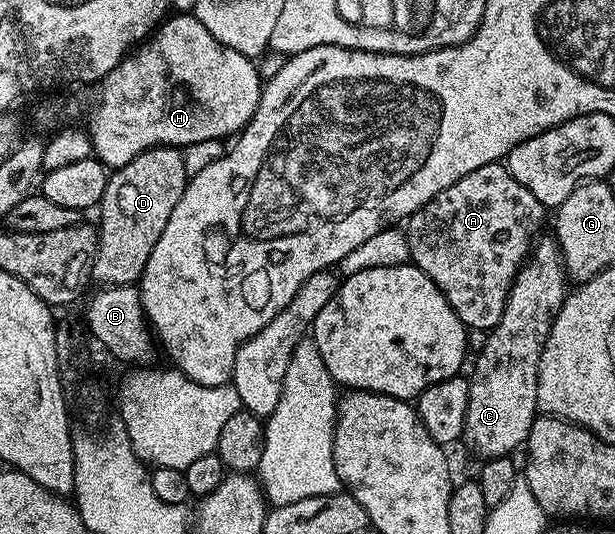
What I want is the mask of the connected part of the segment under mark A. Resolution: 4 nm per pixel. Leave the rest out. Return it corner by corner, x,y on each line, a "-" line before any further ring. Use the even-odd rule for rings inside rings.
501,162
483,164
483,168
475,168
475,172
467,172
467,176
455,180
455,184
451,184
451,188
443,188
443,192
439,192
436,198
423,204
417,211
409,215
405,230
405,239
409,241
409,257
412,265
419,267
437,285
439,292
443,292
447,304
451,304
455,316
459,316
459,320
466,328
470,331
488,332
495,324
499,324
499,316
503,316
503,308
507,308
507,296
513,287
513,278
520,272
521,265
529,257
531,247
539,234
537,229
540,228
545,214
547,214
546,206
539,200
535,200
535,196
531,196
531,192
527,192
527,188
523,188
523,184
519,184
519,180
515,180
515,176
511,176
508,165

